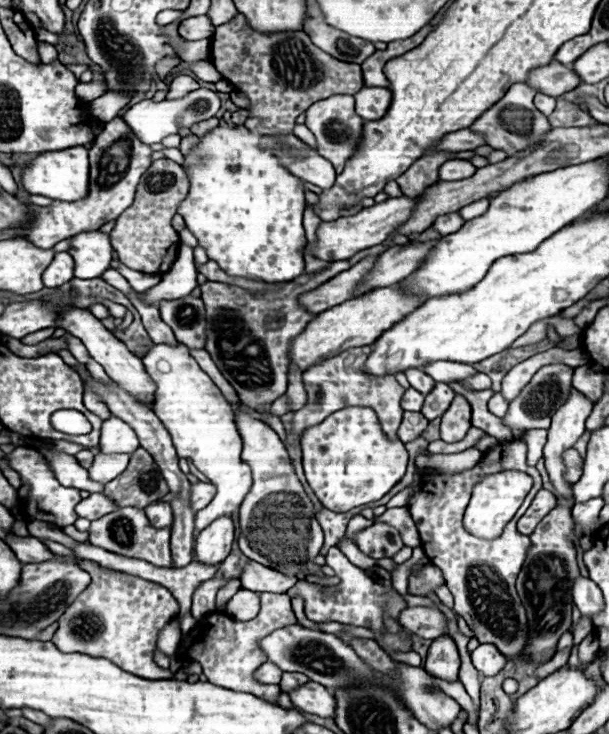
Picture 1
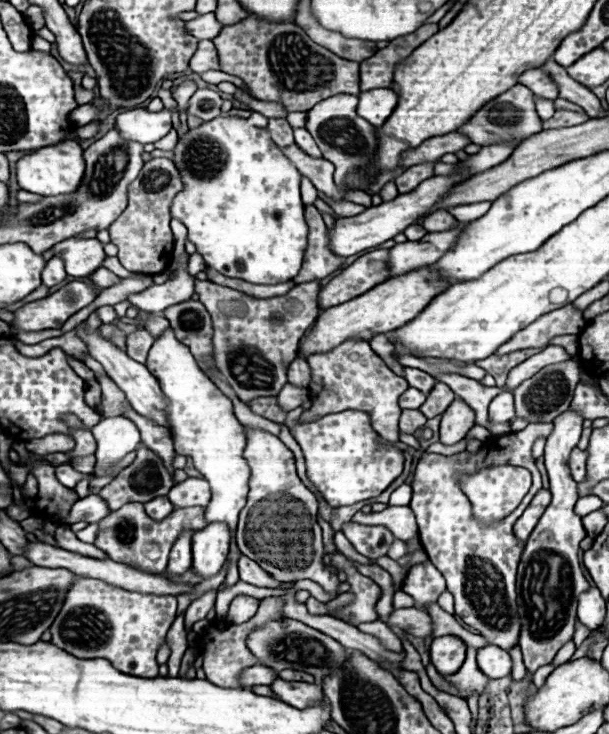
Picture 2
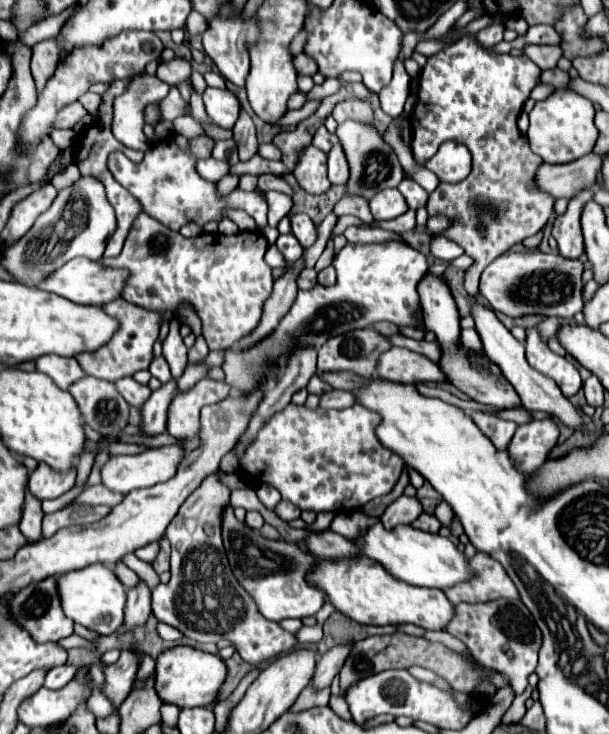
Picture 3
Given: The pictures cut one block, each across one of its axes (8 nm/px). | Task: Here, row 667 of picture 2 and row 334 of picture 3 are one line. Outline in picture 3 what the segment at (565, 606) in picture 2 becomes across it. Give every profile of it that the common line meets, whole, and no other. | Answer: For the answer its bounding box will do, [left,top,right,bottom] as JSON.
[526,328,582,396]

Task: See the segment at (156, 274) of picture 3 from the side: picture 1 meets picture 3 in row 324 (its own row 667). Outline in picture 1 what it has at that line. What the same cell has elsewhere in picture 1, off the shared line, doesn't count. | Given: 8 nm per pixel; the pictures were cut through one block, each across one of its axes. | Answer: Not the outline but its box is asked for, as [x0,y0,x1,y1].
[180,594,296,704]

